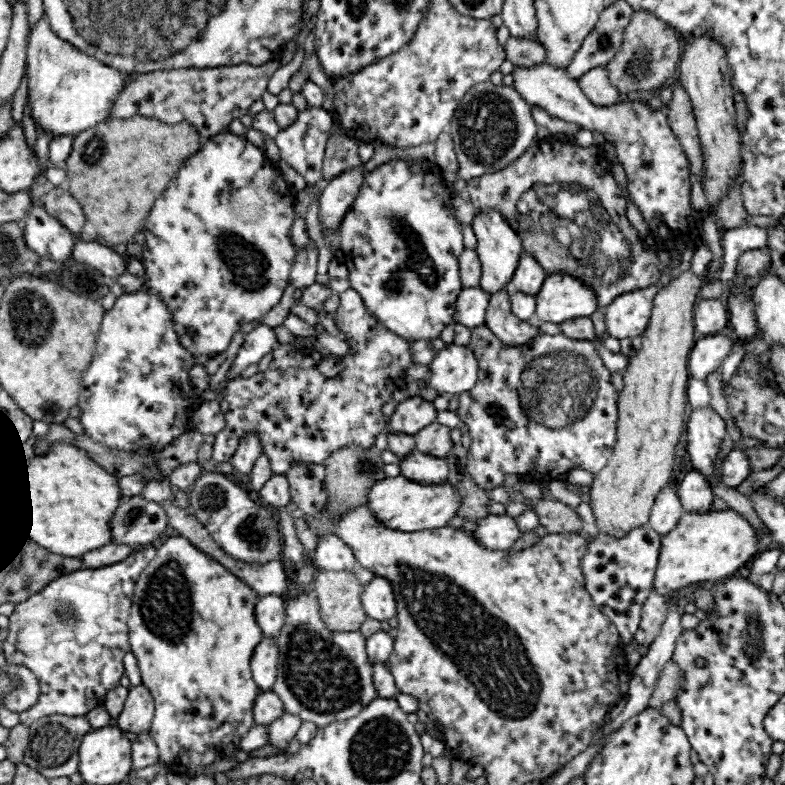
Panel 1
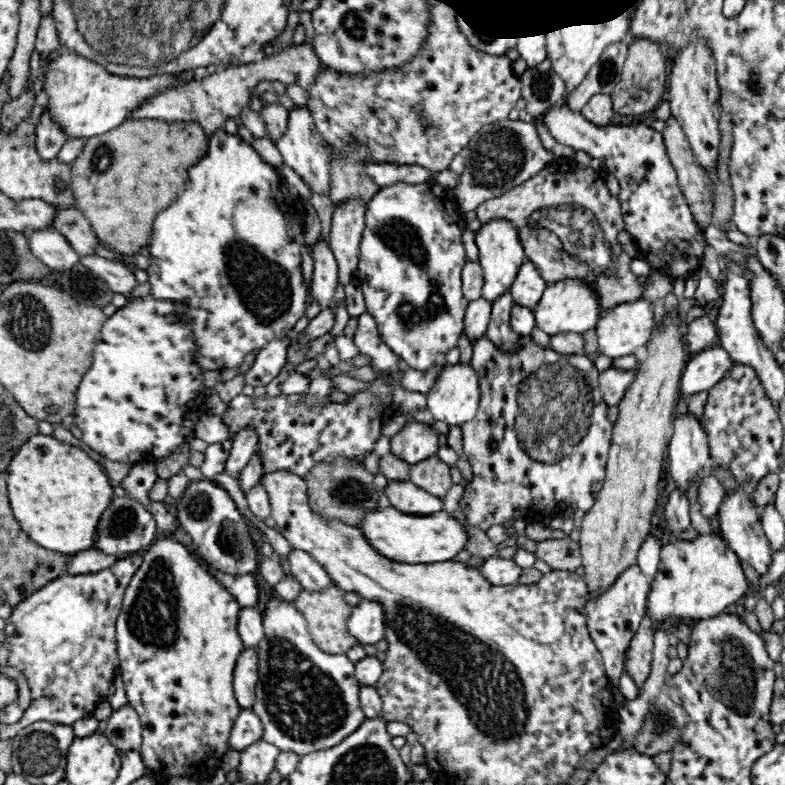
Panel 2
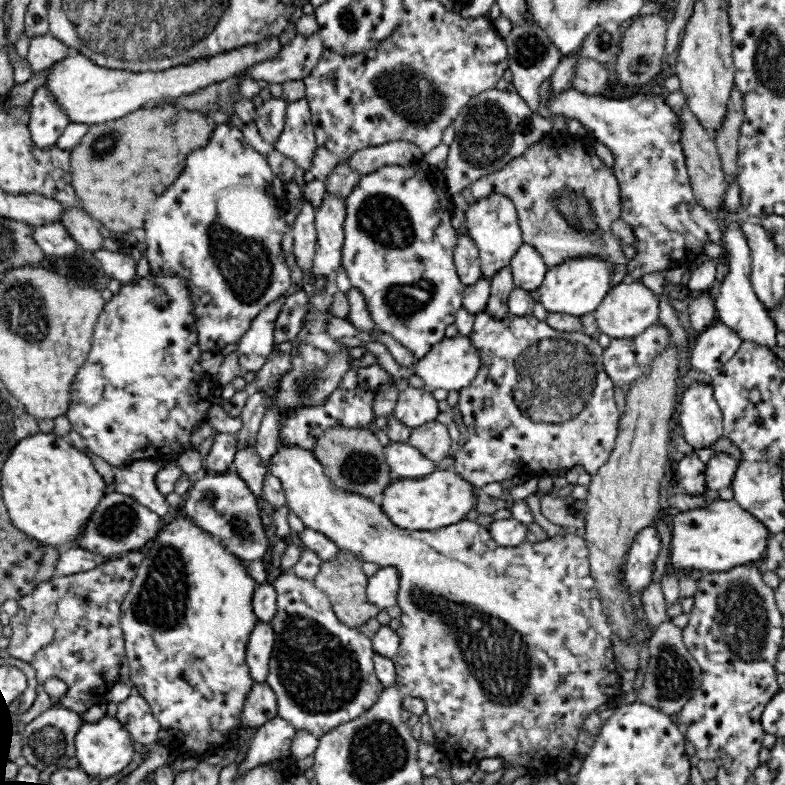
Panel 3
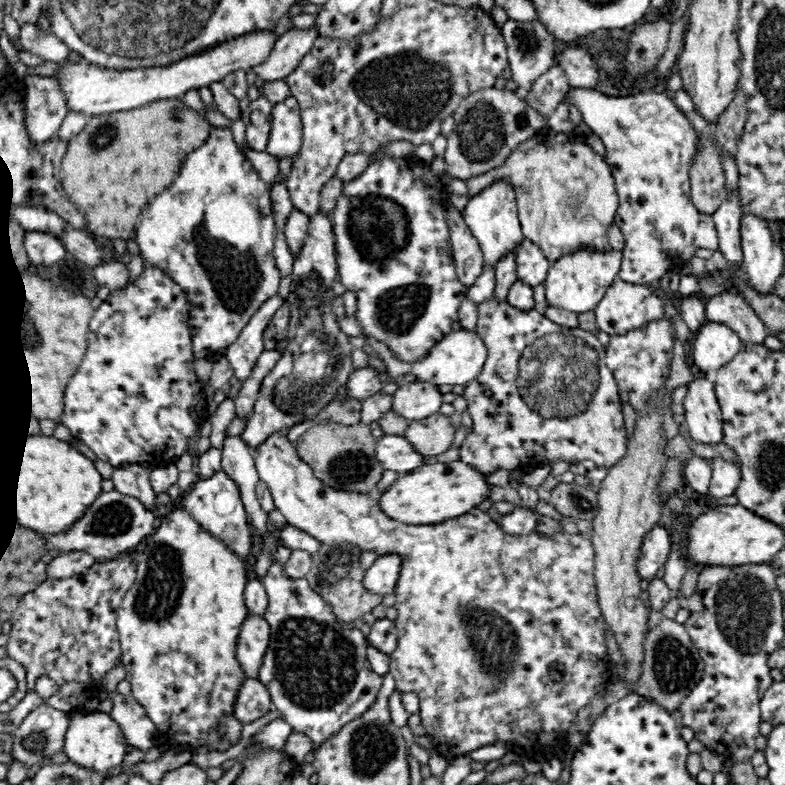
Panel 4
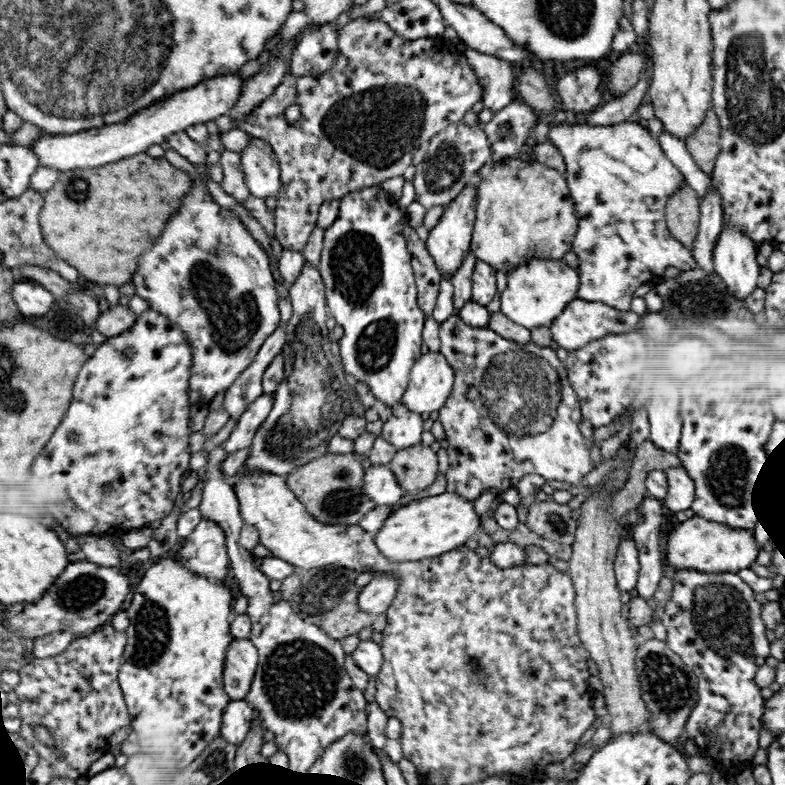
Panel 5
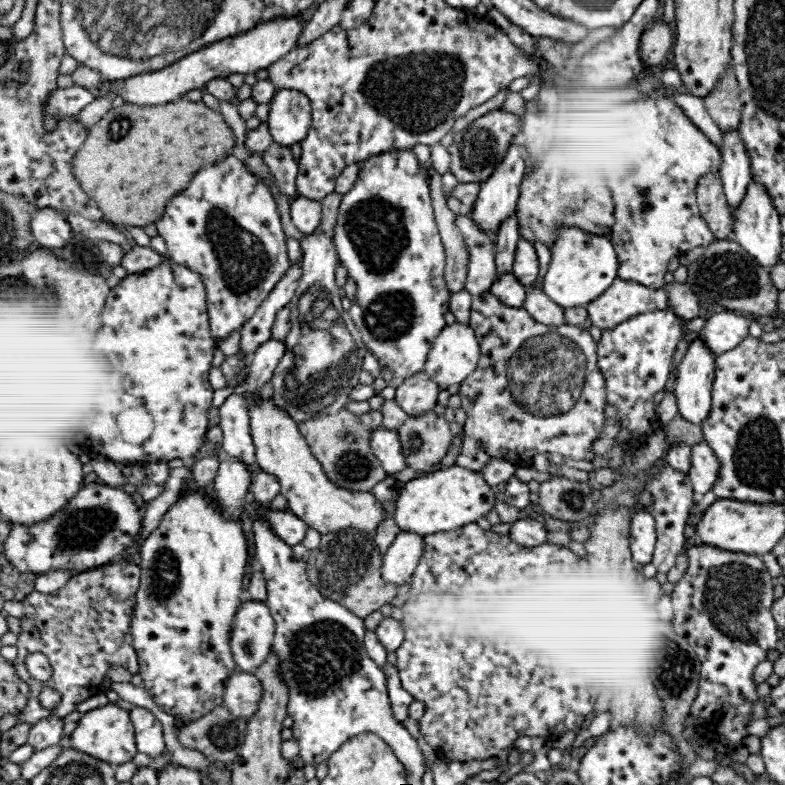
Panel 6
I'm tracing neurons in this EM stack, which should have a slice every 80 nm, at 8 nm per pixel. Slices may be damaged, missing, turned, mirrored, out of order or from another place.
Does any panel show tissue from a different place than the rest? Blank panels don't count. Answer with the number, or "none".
none

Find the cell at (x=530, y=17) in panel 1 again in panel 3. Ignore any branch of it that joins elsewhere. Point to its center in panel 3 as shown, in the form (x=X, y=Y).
(x=510, y=0)

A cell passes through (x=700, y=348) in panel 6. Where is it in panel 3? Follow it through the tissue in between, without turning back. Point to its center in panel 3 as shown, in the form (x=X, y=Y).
(x=697, y=415)

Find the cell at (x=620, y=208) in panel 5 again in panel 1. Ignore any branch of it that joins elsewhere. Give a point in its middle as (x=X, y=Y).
(x=656, y=171)

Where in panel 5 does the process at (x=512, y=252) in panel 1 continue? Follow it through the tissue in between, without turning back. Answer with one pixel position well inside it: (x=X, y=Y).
(x=449, y=242)

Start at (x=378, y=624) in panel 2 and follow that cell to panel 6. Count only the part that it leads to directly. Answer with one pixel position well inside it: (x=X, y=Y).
(x=401, y=560)

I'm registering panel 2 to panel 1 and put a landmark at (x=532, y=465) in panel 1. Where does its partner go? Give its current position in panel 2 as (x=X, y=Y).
(x=532, y=506)

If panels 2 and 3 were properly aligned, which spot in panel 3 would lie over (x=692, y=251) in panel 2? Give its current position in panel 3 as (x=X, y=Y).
(x=695, y=233)

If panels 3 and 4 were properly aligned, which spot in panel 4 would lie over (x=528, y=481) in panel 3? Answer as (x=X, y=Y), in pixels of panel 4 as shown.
(x=537, y=474)

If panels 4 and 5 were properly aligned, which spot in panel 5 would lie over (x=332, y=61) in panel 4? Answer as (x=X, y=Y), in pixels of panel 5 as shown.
(x=301, y=105)

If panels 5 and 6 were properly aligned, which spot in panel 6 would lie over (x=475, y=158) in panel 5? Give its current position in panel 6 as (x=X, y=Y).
(x=514, y=136)

